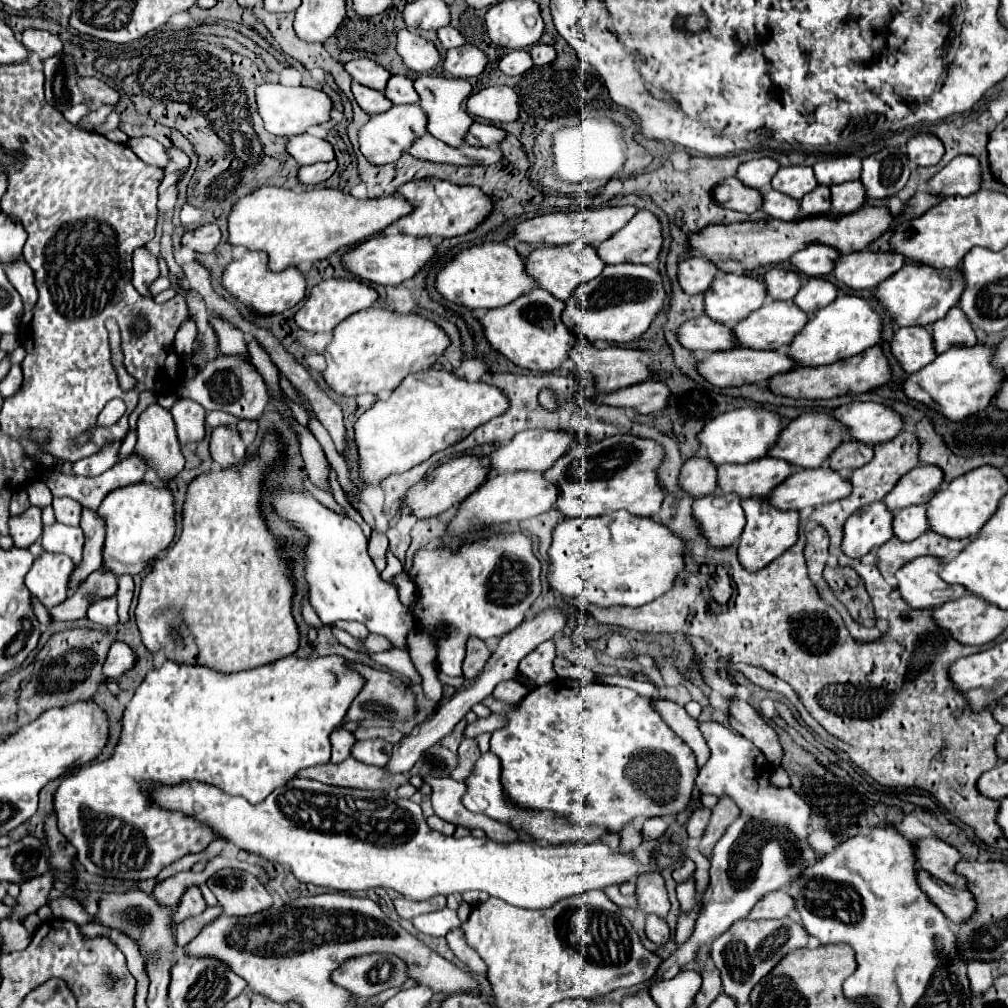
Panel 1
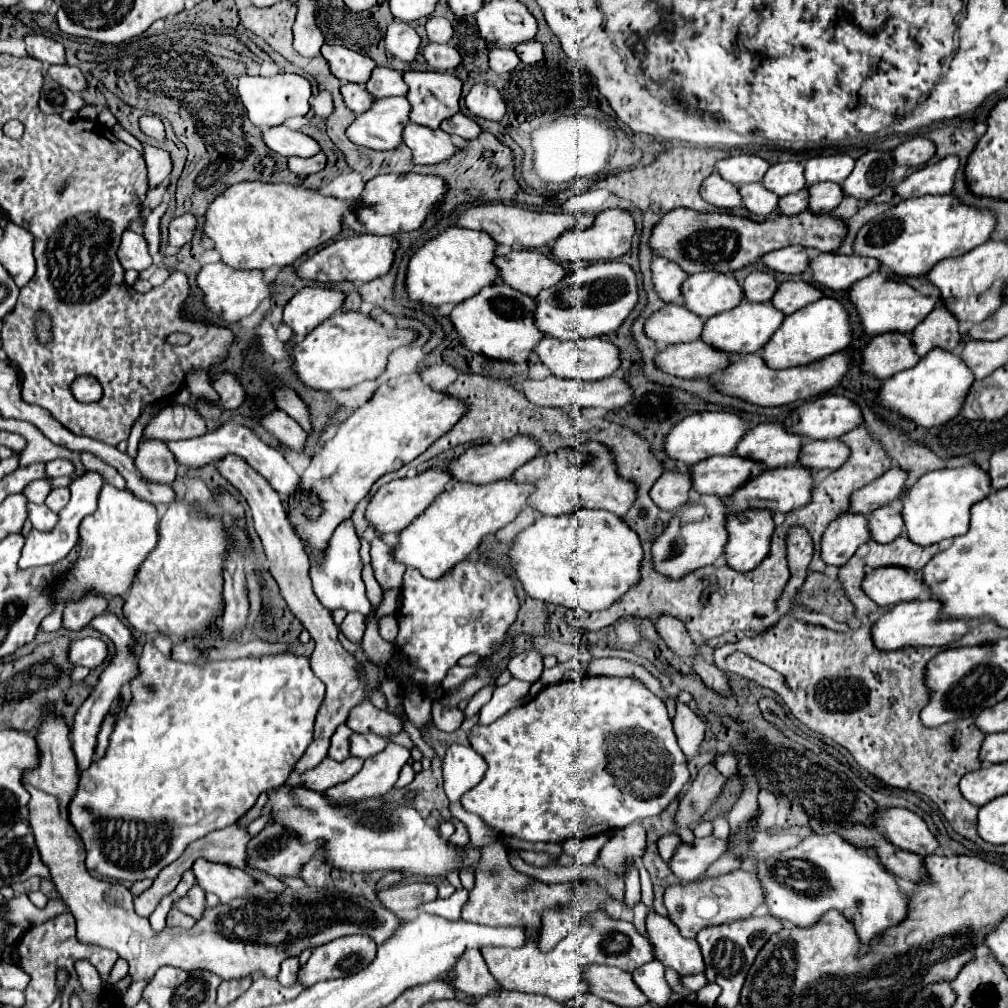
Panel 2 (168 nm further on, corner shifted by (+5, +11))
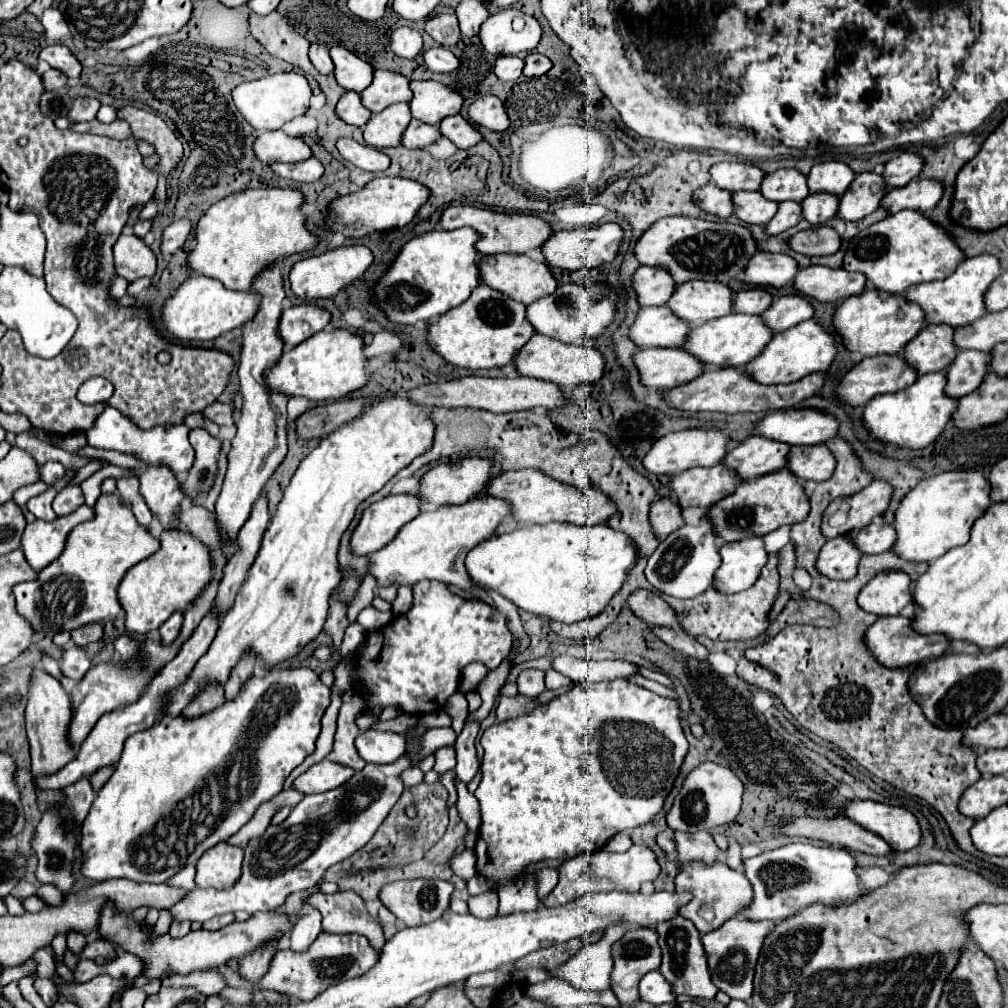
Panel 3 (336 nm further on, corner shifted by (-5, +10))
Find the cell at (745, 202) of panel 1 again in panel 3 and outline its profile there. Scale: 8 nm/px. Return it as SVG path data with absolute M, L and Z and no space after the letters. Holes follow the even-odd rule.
M708 183L706 187L698 189L694 193L694 201L698 207L704 211L718 215L718 217L730 217L734 213L734 203L732 203L732 193L726 189L720 189L714 183Z

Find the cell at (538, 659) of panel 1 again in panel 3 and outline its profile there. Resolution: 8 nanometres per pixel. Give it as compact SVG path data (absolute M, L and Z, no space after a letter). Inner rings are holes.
M524 669L518 675L516 683L518 683L518 693L528 695L528 697L536 697L546 689L544 671L540 671L540 669Z

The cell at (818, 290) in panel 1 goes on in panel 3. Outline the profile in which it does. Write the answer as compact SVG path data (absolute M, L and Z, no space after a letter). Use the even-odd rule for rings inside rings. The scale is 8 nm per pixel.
M790 293L774 299L762 317L766 319L766 325L770 325L774 333L778 333L810 319L812 315L814 315L812 303L798 293Z

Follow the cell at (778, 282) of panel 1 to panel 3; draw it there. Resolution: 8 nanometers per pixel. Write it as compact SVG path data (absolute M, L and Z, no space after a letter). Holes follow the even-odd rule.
M750 287L736 295L734 299L734 311L736 313L750 313L750 315L762 315L772 303L772 295L762 287Z

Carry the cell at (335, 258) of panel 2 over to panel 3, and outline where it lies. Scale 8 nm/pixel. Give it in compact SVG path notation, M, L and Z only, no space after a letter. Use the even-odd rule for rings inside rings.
M346 245L346 247L332 249L322 255L298 261L290 271L290 285L292 285L292 291L308 303L314 299L334 297L342 287L360 279L372 263L374 263L374 253L366 245Z

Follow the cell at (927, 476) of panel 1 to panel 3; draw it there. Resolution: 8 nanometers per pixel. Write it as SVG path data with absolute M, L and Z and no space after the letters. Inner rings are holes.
M876 479L868 487L864 487L860 493L850 495L850 497L838 497L834 499L828 509L824 511L824 521L822 521L822 531L824 535L836 537L836 535L846 535L846 533L856 533L864 529L866 525L872 523L874 517L882 515L892 499L892 485L888 481ZM844 511L846 519L840 525L832 525L830 519L838 513Z

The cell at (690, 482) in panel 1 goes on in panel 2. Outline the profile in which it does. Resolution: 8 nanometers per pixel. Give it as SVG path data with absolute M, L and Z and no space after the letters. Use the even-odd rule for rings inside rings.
M664 472L662 478L652 486L650 498L652 502L666 512L672 512L688 502L690 492L690 474L678 474L678 472Z

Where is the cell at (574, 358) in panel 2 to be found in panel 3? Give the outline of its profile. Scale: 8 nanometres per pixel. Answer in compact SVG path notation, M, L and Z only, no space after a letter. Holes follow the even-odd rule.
M536 333L520 349L518 357L514 359L514 365L520 375L554 381L564 389L572 389L572 387L584 385L584 383L596 383L606 373L606 359L600 353L600 349L592 349L592 347L584 347L584 345L566 345L558 339L550 339L540 333Z

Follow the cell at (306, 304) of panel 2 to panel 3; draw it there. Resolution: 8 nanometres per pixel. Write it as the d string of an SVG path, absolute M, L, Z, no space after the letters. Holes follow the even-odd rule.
M314 303L292 305L284 309L280 319L280 337L286 345L298 345L330 325L332 313Z

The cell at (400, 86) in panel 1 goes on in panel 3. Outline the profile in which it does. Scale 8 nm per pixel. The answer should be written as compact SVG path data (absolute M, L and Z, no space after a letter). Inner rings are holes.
M376 71L374 81L366 91L360 93L364 107L368 107L372 113L378 113L386 109L392 103L410 101L412 91L408 87L408 79L394 71Z

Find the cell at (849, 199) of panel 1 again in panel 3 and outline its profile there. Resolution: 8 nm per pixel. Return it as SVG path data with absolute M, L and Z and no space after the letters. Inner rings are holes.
M810 193L802 201L802 217L812 225L824 225L838 211L840 199L830 193Z

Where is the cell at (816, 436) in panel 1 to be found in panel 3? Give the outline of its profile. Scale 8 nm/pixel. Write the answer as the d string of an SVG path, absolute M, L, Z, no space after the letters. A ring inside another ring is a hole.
M754 435L730 449L722 463L736 469L742 481L748 481L784 469L788 465L788 453L790 447L786 443Z

